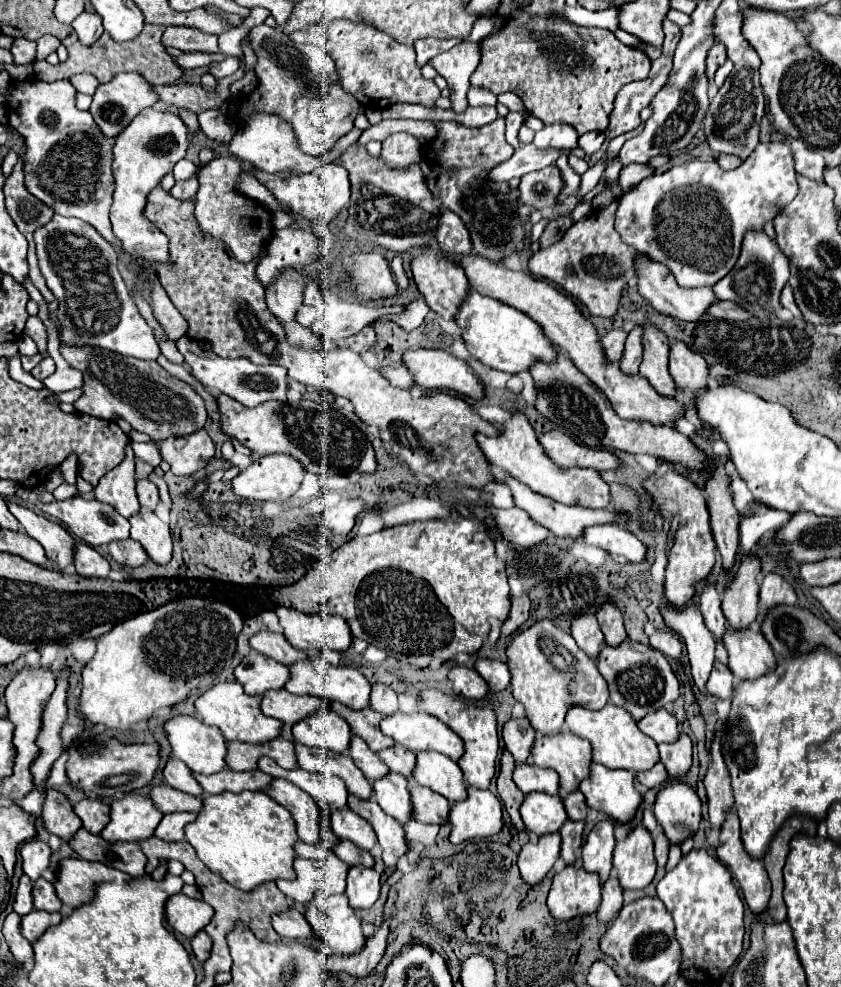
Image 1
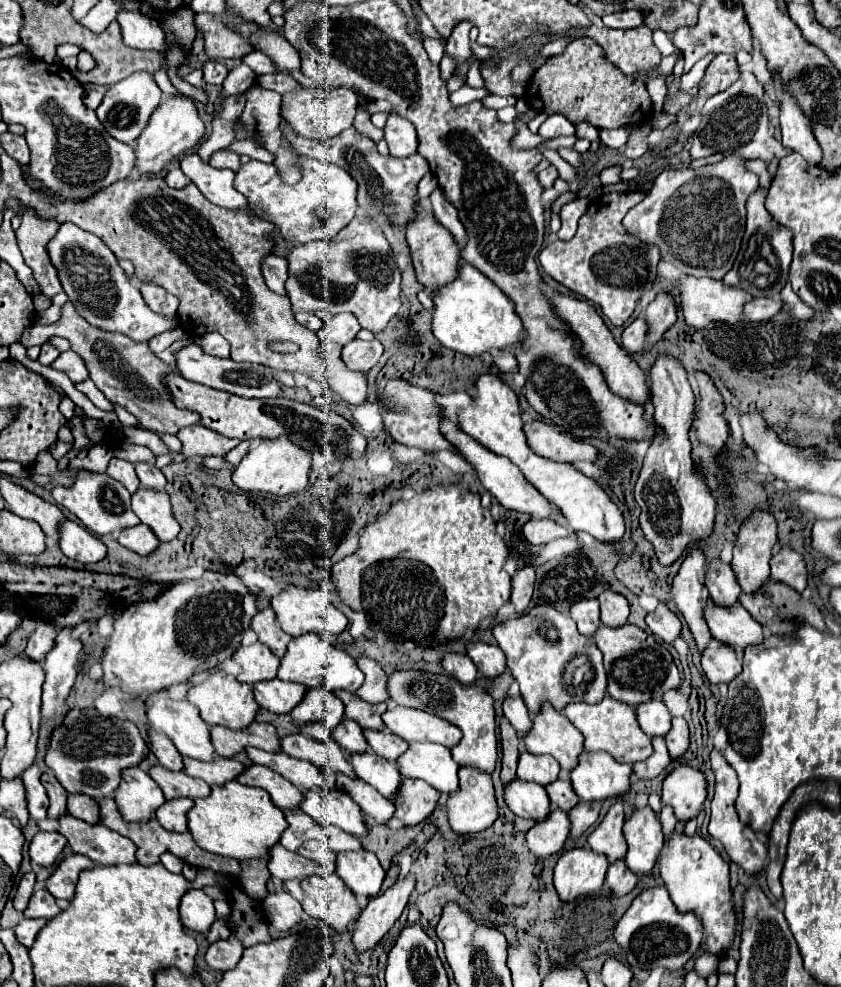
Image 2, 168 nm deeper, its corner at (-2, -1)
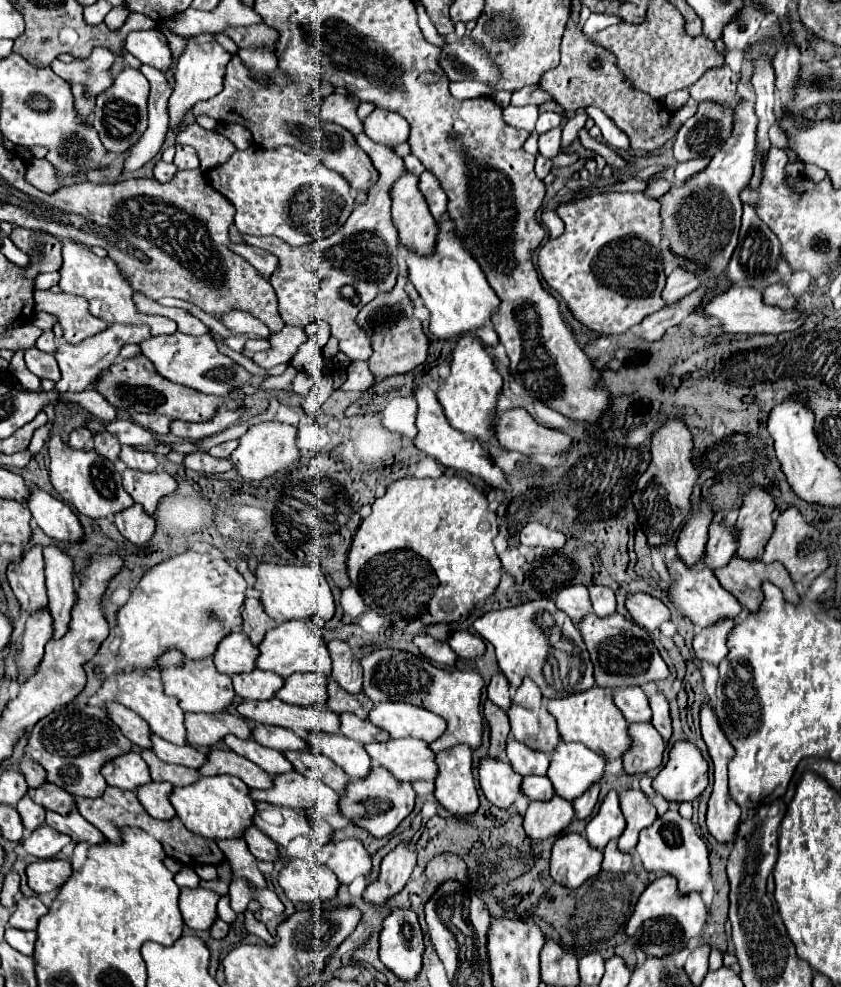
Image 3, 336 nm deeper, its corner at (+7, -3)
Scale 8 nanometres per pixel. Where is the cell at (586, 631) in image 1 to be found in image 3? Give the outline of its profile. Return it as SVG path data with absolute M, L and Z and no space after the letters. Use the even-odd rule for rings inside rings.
M573 585L573 587L561 589L555 603L563 613L567 613L571 617L571 621L575 625L579 625L579 621L591 611L589 593L587 593L587 587L583 587L583 585Z

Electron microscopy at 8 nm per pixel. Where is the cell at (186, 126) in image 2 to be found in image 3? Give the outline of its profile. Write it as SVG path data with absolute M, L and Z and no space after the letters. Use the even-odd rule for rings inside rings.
M201 33L197 37L193 37L179 63L177 63L177 71L175 71L175 87L173 87L173 93L169 97L169 105L167 105L167 115L169 115L169 127L167 131L173 131L177 127L181 127L183 119L185 119L185 113L189 109L195 107L195 103L203 101L203 99L209 99L209 97L215 97L221 87L223 87L223 75L225 75L225 65L229 63L231 55L213 41L213 35L211 33Z

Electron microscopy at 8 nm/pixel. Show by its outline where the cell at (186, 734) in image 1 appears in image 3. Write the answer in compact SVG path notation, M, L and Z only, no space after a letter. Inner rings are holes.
M129 671L123 675L117 675L117 683L119 683L119 697L117 701L125 707L129 707L131 711L135 711L141 719L145 719L151 727L151 731L155 735L159 735L161 739L169 741L169 743L177 743L179 747L187 745L187 727L185 727L185 711L179 707L179 701L175 697L165 695L163 691L163 683L155 677L155 675L147 675L147 673L137 673L137 671Z

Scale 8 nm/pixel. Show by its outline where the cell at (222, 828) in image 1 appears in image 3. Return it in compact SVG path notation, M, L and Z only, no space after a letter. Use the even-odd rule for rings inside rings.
M229 775L203 777L189 787L175 787L171 805L185 829L205 839L241 839L247 827L253 825L255 815L255 801L249 797L249 787L241 779Z

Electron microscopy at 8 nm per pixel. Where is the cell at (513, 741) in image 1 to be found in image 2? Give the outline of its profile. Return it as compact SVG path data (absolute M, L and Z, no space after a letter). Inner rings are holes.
M506 695L504 703L502 703L502 709L504 709L504 715L508 717L508 721L518 731L518 735L524 735L530 729L530 713L528 713L522 697Z

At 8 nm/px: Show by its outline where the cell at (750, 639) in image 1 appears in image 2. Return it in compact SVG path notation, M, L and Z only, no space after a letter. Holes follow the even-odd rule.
M710 601L704 609L704 617L712 637L732 645L734 649L744 649L748 645L762 643L764 639L762 625L742 607L722 609L722 605L714 605L714 601Z

